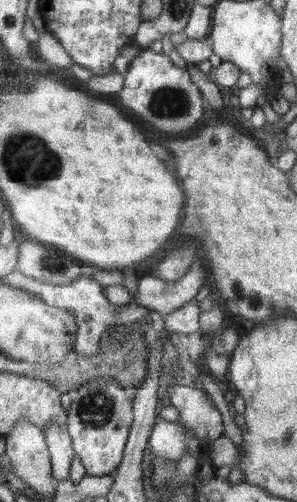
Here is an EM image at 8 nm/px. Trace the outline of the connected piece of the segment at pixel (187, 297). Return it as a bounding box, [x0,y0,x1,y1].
[133,258,207,317]

